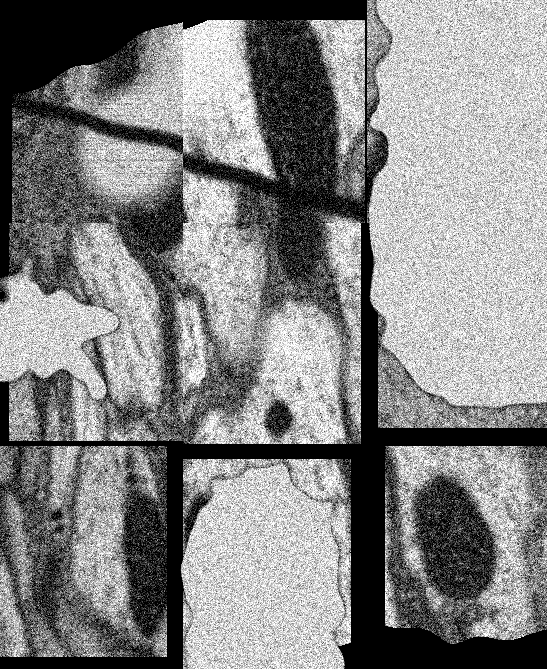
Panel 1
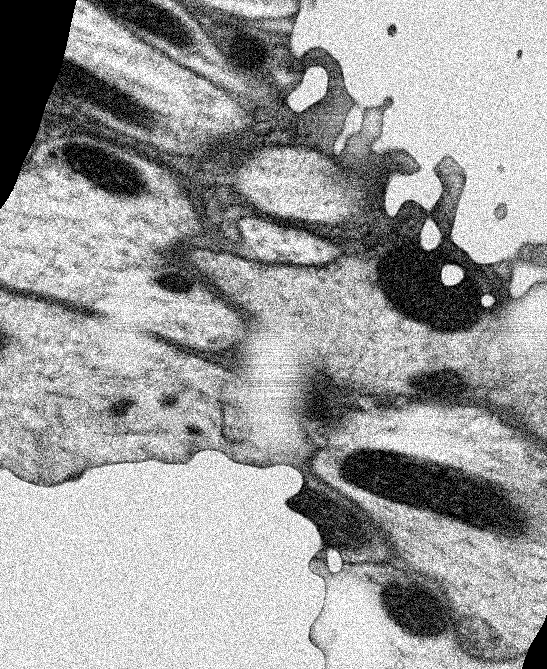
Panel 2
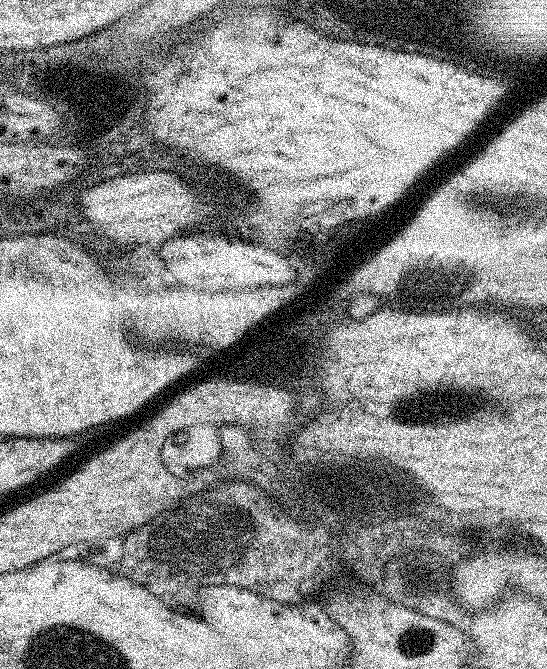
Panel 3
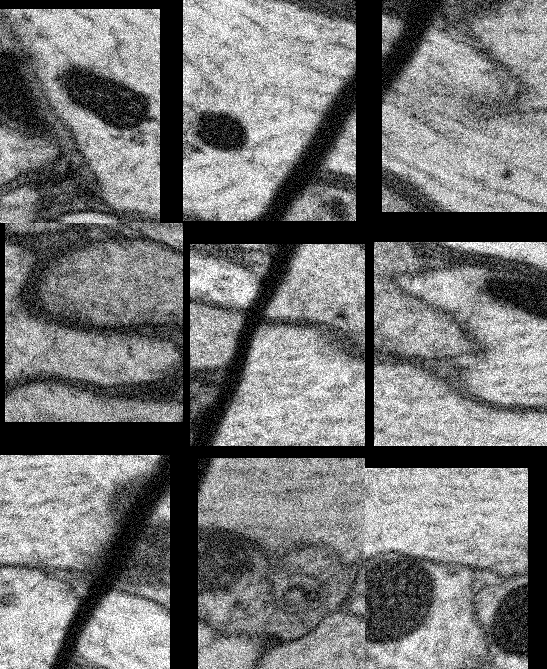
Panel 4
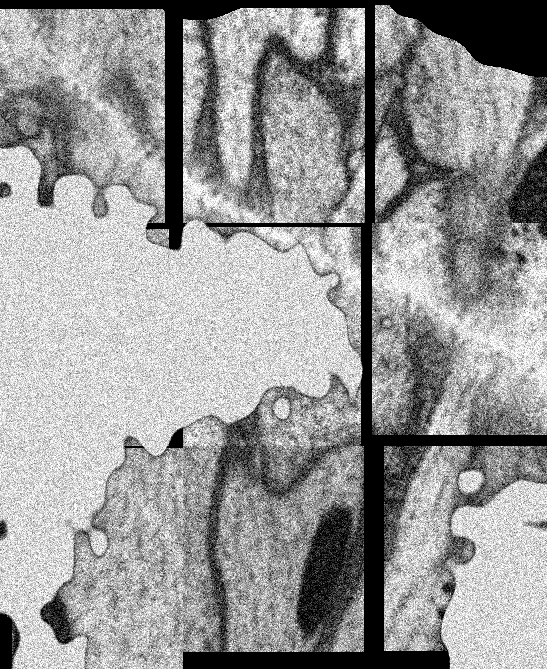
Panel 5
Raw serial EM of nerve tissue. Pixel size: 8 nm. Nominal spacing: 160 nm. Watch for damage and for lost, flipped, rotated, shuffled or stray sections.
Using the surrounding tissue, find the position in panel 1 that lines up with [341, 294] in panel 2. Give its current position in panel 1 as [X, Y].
[201, 280]

